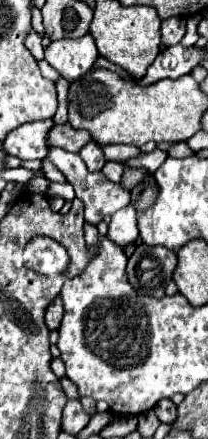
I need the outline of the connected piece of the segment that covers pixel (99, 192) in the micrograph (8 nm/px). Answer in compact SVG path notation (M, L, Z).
M51 148L49 154L47 154L47 160L51 160L61 170L61 174L75 188L77 198L83 200L83 204L85 204L85 222L97 226L107 214L113 214L119 208L131 204L129 190L125 190L121 184L113 184L111 180L107 180L103 172L89 172L79 154L73 154L73 152L67 152L67 150L61 150L61 148Z

